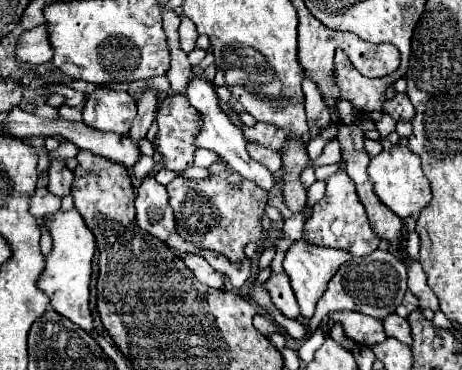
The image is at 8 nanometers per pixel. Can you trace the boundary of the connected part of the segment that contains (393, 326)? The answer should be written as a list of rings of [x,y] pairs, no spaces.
[[[389,314],[383,320],[383,326],[385,326],[387,336],[393,336],[393,338],[405,342],[405,344],[411,344],[411,328],[409,328],[407,318],[401,318],[397,314]]]

